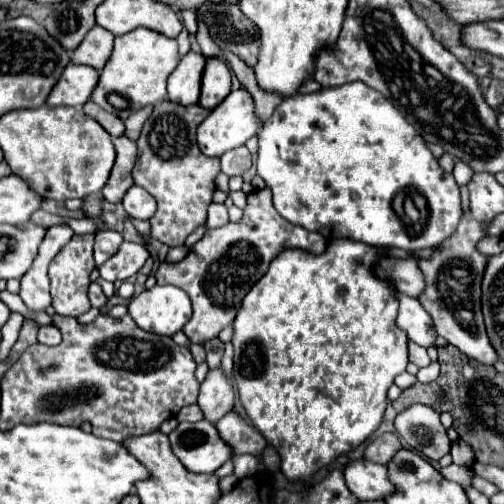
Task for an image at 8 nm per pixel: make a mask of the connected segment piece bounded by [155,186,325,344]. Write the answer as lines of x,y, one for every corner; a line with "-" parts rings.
265,186
247,196
247,206
239,222
207,230
181,262
161,262
155,278
157,284
171,284
189,294
193,302
193,316
183,332
191,342
203,344
215,338
225,326
233,324
243,296
249,292
253,282
267,272
269,262
285,248
303,248
313,254
321,254
325,250
325,238
281,218
273,208
271,190

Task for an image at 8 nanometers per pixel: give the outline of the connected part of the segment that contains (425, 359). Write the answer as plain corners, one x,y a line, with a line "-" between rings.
409,342
409,362
417,364
419,368
421,366
429,366
429,356
427,356
427,350
415,342

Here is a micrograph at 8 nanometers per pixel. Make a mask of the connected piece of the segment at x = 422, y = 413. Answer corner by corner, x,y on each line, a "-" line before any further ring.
411,406
395,418
395,430
405,446
429,460
439,460
451,452
451,440
435,410
427,406

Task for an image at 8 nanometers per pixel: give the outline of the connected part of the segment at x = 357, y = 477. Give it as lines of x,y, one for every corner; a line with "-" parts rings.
351,460
345,470
345,482
359,500
383,500
395,488
387,480
387,468
369,460

